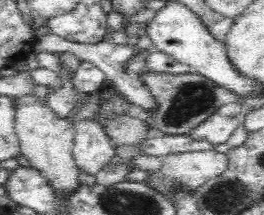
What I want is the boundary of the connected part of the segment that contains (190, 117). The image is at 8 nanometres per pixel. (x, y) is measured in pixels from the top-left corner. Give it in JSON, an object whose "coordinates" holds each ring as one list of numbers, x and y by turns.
{"coordinates":[[150,69,139,72,138,76,135,74,135,78,147,89,147,93,153,101,153,106,147,108,145,112,147,118,145,118,144,124,148,135,186,135,193,126,214,114,217,108,240,101,240,96,233,90,221,86,197,72,167,73]]}

